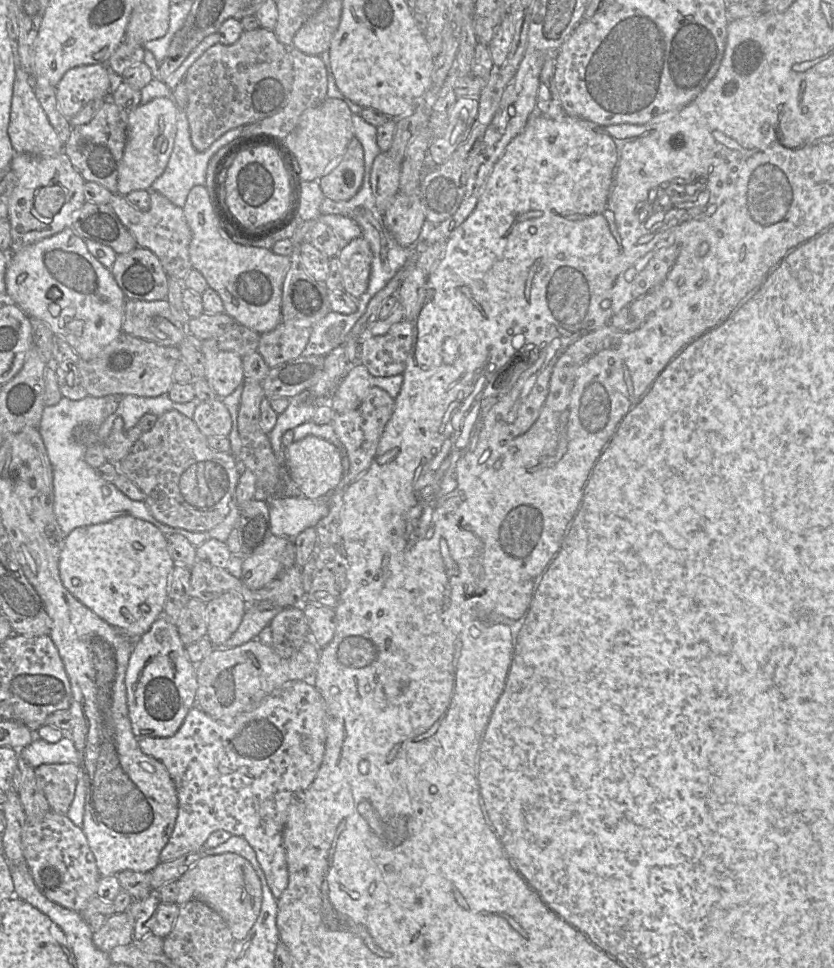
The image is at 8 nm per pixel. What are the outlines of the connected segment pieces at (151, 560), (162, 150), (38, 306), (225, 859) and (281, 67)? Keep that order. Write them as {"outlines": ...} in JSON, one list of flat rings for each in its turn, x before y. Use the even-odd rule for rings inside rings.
{"outlines":[[[131,515,119,516,105,523,75,528,64,538,63,548,59,559,60,579,64,587,83,605,93,611,99,618,119,630,121,634,127,638,138,639,145,634,150,629,151,625,163,614,171,574,175,566,168,550,166,538,167,537,153,524],[123,608,127,609,127,612,132,616,132,619,127,619,125,615,122,614,121,610]],[[158,97,146,104,139,104,128,112,127,141,118,170,117,193,127,196,137,190,150,190,153,182,164,172,174,147,177,133,177,113,179,107,172,97]],[[71,228,10,254,5,274,9,301,33,320,43,321,54,335,65,340,82,360,91,360,123,332,126,297,110,269,104,267,89,251,84,239]],[[236,853,202,855,179,879,176,905,190,900,204,902,227,923,235,941,243,940,255,924,262,906,259,877,248,860]],[[262,27,245,30,234,44,223,45,219,42,211,46,188,69,183,81,188,94,185,113,190,126,192,145,198,152,203,152,226,132,272,116,285,107,293,83,290,47,286,47,277,39,274,30]]]}

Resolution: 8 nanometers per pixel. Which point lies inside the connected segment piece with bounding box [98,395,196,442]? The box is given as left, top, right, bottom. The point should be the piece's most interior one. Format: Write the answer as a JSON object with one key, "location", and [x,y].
{"location":[131,408]}

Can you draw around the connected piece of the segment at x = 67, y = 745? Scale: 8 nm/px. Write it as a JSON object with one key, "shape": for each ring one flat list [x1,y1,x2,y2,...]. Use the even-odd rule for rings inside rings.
{"shape":[[64,735,58,742,49,743,38,737,19,751,20,756,33,768,42,764,73,763,79,766,79,754,73,740]]}

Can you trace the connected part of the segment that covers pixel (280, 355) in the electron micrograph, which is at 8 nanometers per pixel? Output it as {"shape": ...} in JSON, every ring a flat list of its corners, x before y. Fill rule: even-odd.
{"shape":[[280,322,275,329,260,336,258,352,273,368,301,356,310,335,311,328]]}

